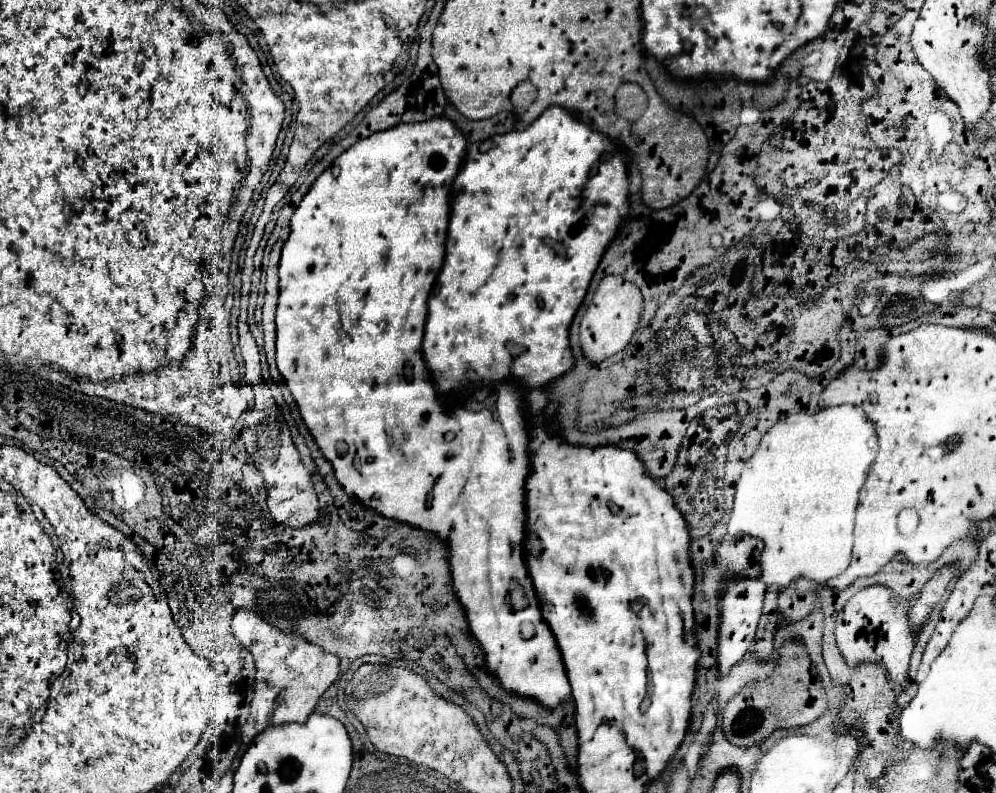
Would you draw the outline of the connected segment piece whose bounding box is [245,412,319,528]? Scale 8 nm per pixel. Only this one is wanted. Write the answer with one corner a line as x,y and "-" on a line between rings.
277,412
277,416
267,416
265,422
261,422
261,430
253,430
245,438
245,448
253,458
253,464
265,478
267,486
267,506
275,522
291,526
291,528
303,528
307,524
313,524
319,518
319,502
317,494
313,490
311,474
303,466
299,452
291,440
291,432
283,420
283,416

